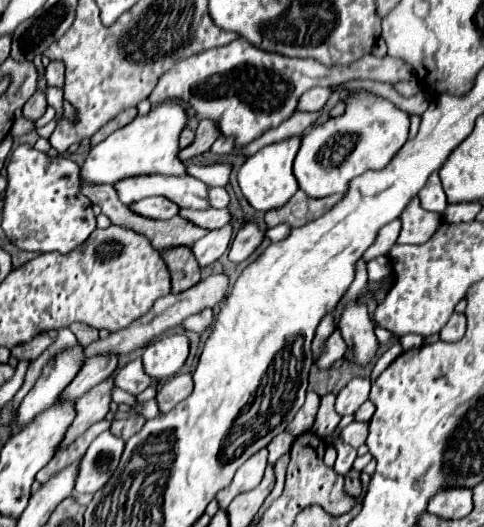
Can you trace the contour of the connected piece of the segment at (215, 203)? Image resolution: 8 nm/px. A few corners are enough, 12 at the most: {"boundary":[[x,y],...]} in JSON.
{"boundary":[[210,188],[210,206],[226,208],[230,196],[226,188]]}

